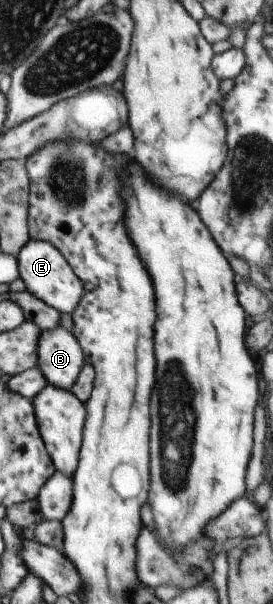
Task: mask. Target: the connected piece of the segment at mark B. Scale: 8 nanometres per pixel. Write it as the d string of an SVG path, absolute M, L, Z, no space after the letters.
M57 326L53 330L43 330L37 348L39 370L47 382L57 388L71 391L79 376L85 356L81 344L73 333Z

